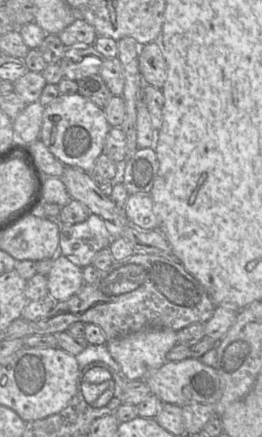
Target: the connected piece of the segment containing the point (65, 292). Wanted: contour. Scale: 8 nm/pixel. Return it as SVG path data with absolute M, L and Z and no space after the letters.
M58 253L47 276L49 295L56 301L66 301L85 285L83 268L72 259Z

